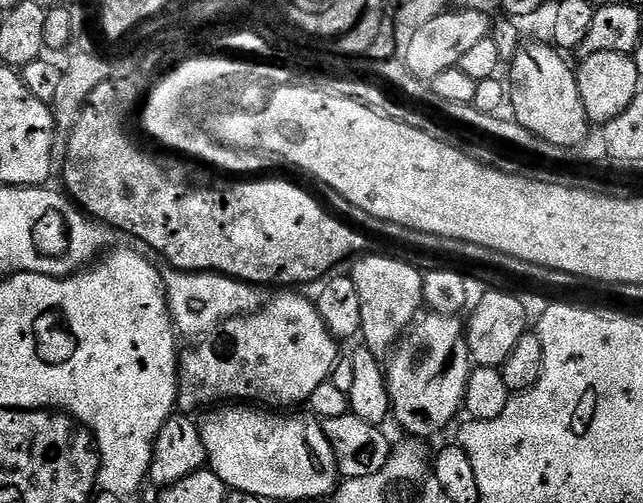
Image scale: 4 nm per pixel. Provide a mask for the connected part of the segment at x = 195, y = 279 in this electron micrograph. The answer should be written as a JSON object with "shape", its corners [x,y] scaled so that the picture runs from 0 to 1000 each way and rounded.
{"shape":[[[277,541],[253,543],[255,588],[261,596],[261,622],[281,670],[294,668],[299,680],[322,670],[336,650],[362,628],[384,628],[403,614],[407,594],[397,571],[367,557],[361,549],[344,549],[341,541]]]}

